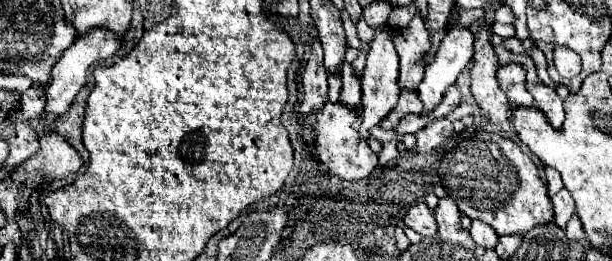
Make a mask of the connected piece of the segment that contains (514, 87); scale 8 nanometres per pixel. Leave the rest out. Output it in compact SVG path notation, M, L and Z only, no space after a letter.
M507 63L503 67L499 67L497 71L497 81L501 85L501 89L505 91L505 95L509 97L509 103L515 105L523 105L523 107L531 107L533 105L533 97L529 95L527 87L525 87L525 67L519 63Z

